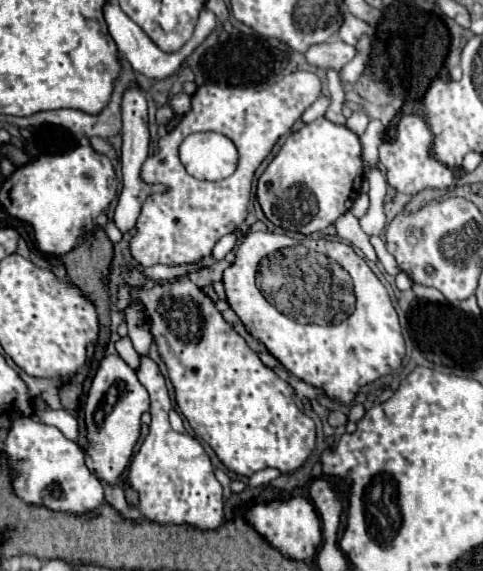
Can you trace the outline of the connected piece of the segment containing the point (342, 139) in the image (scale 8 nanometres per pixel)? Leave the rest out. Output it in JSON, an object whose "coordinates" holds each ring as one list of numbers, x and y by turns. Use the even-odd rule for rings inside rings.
{"coordinates":[[325,117,303,125,291,133,277,157,267,165,257,183,257,201,265,217,285,231,311,235,327,229,341,217,361,189,361,143,345,125,335,125]]}

